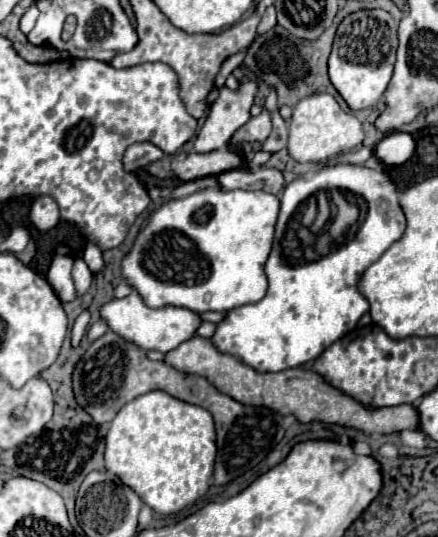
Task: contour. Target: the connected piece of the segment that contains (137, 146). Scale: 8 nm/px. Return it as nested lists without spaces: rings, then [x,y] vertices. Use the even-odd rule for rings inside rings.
[[[135,142],[123,154],[123,168],[127,172],[137,172],[139,168],[149,166],[151,162],[163,158],[163,152],[151,142]]]

